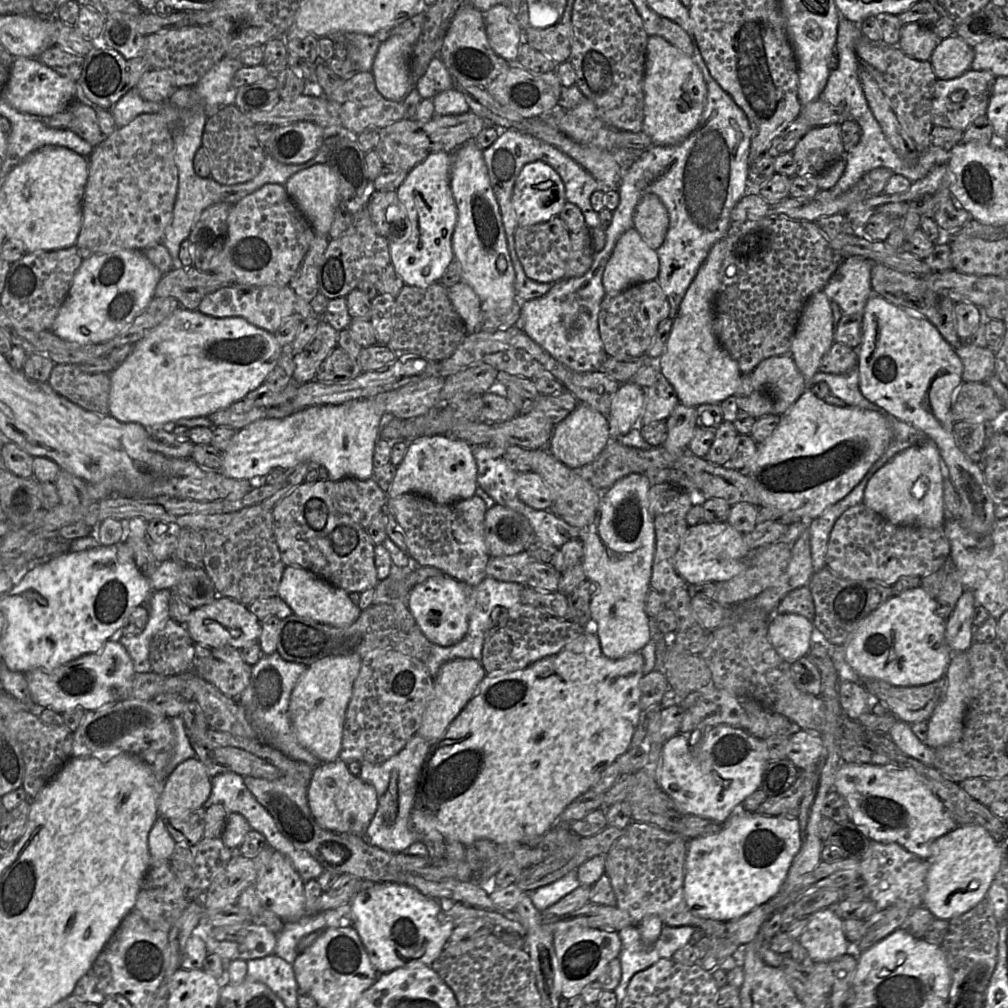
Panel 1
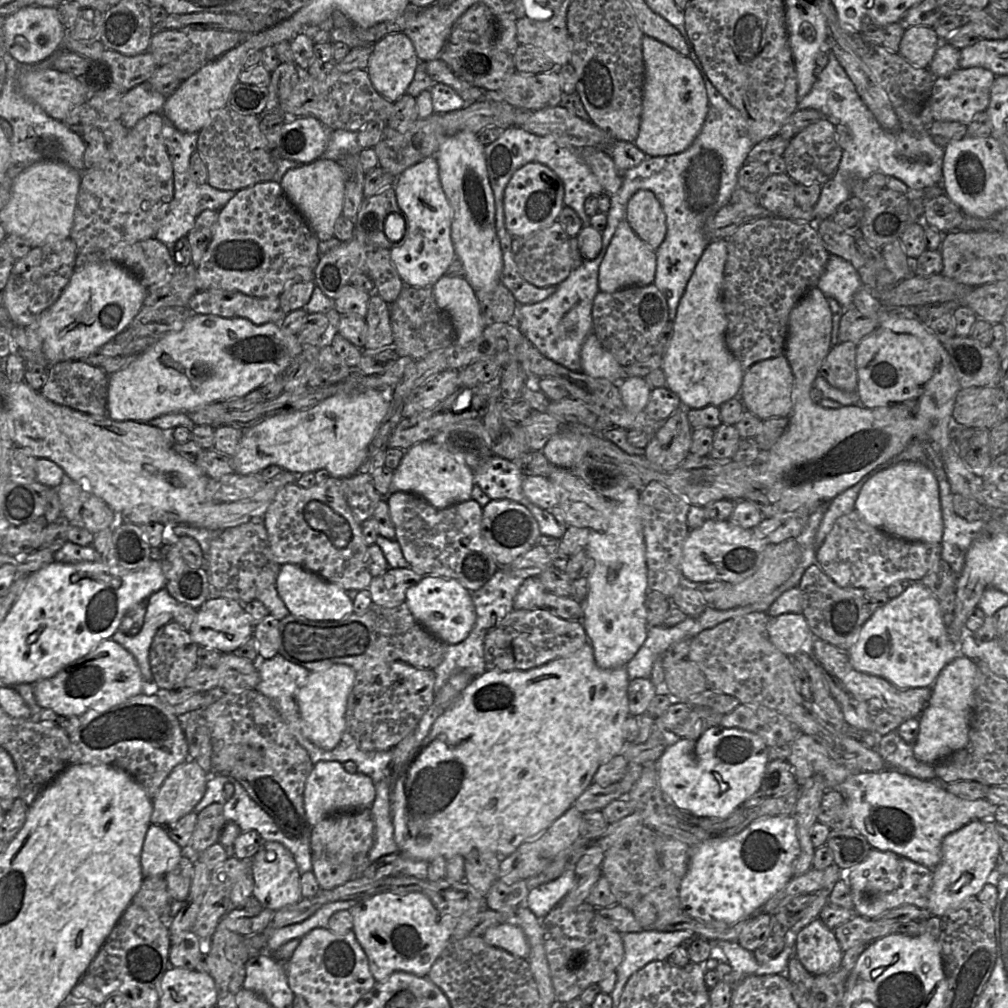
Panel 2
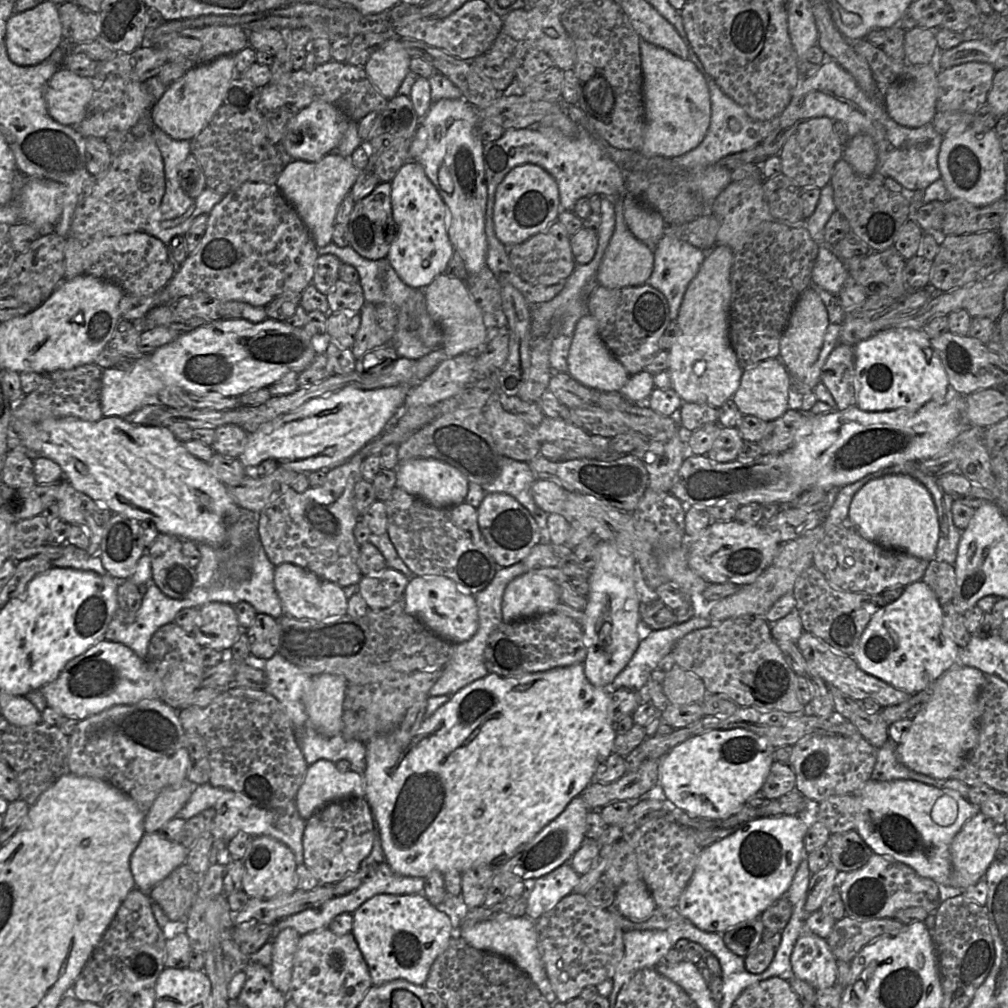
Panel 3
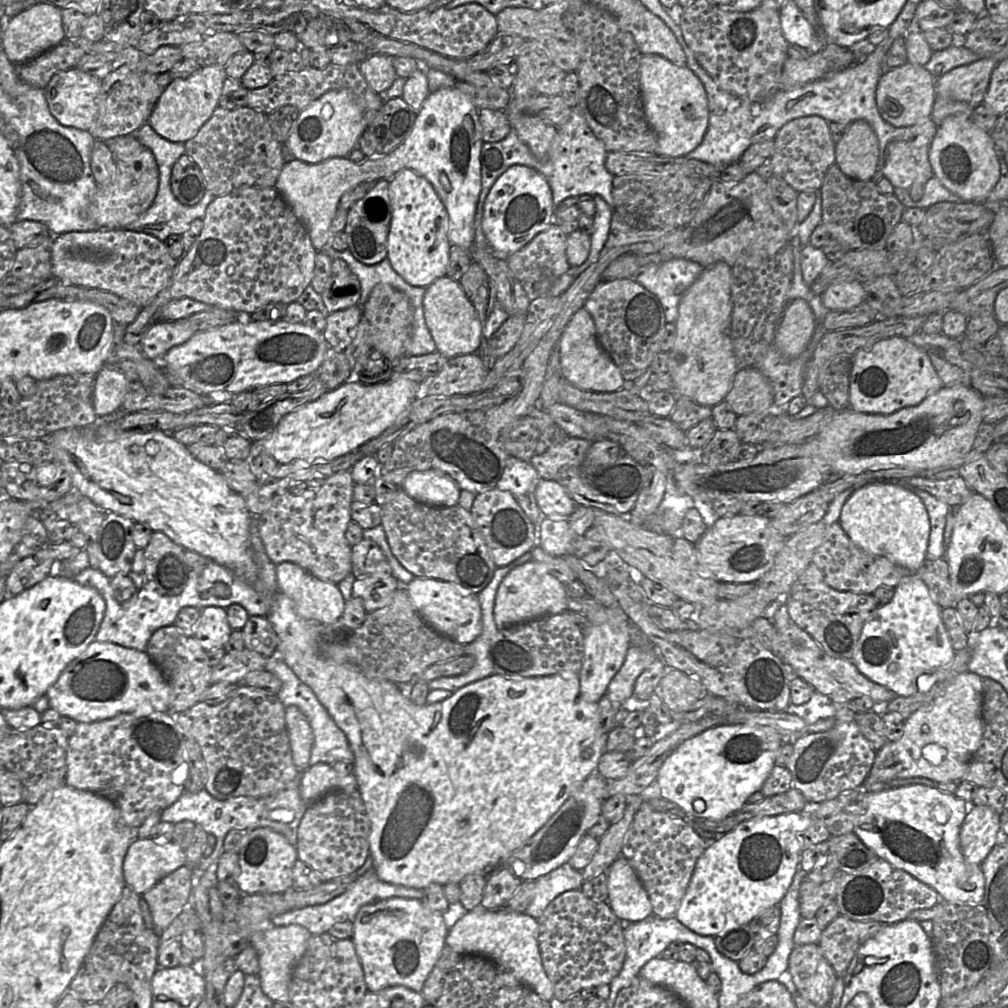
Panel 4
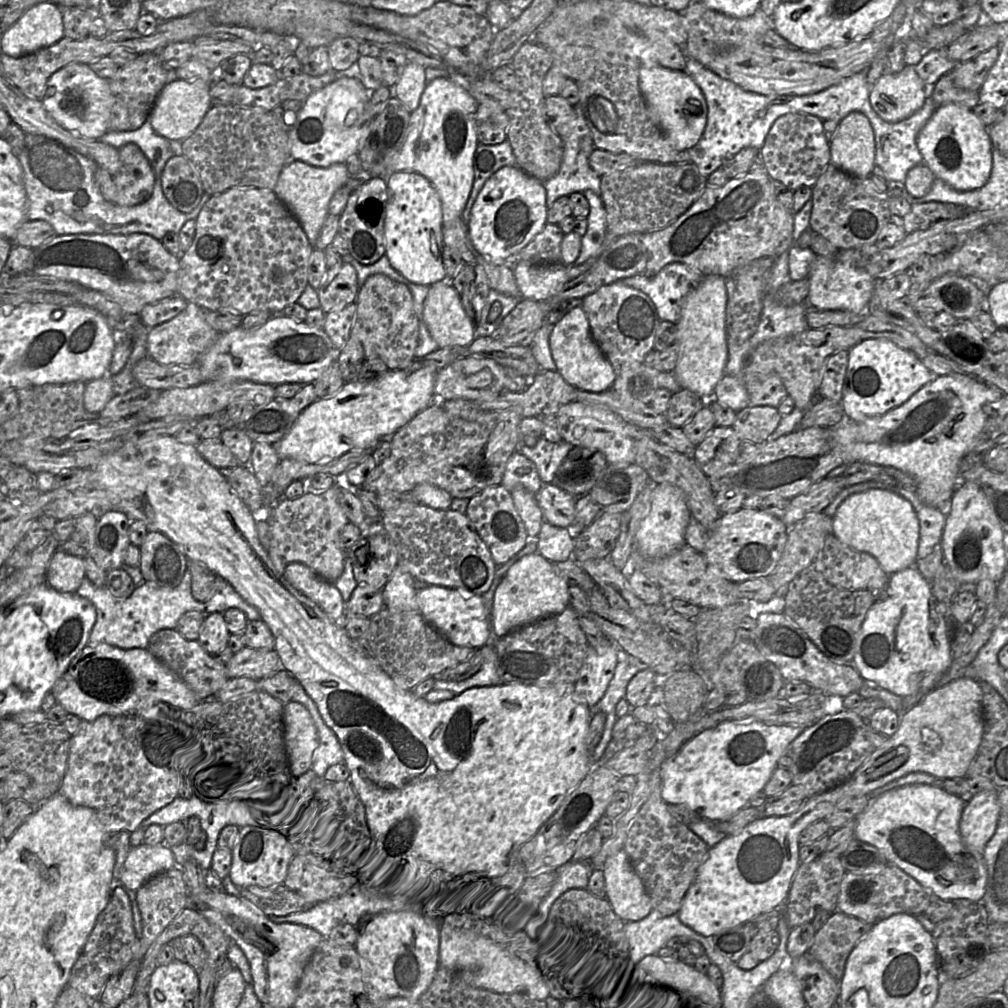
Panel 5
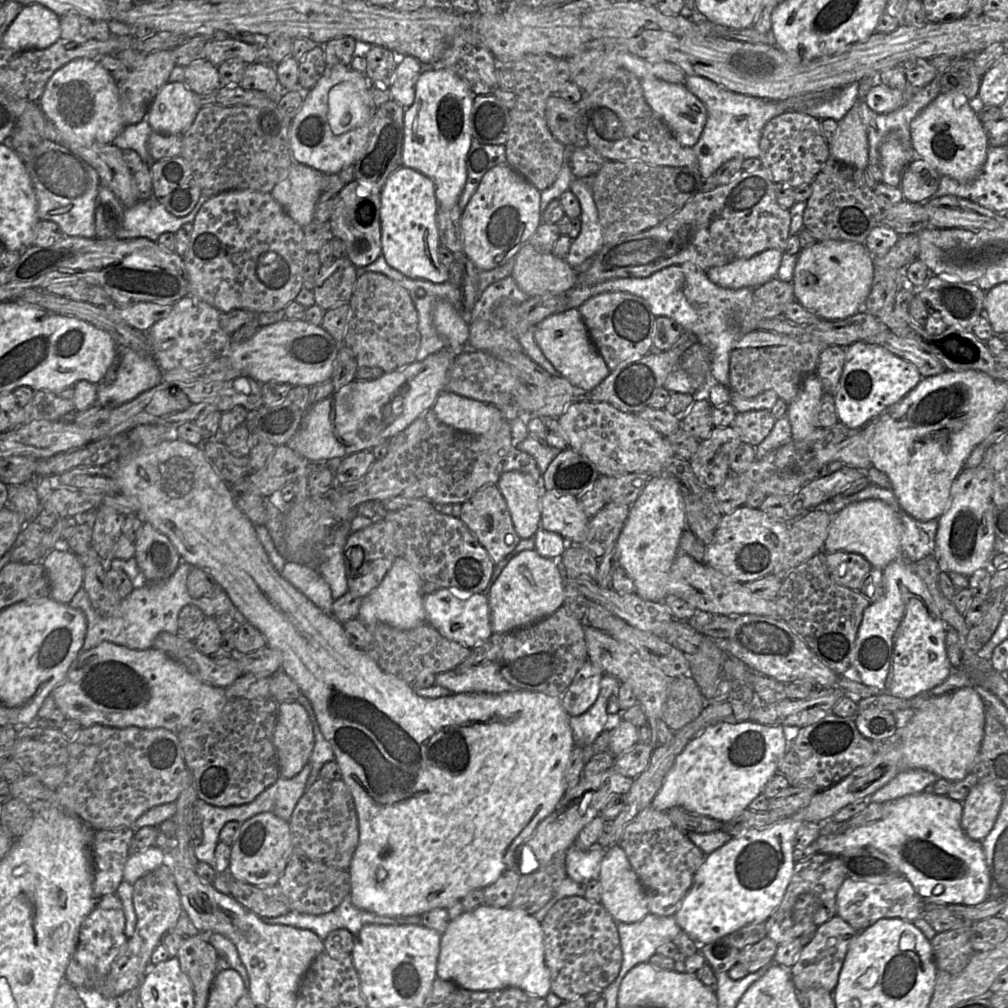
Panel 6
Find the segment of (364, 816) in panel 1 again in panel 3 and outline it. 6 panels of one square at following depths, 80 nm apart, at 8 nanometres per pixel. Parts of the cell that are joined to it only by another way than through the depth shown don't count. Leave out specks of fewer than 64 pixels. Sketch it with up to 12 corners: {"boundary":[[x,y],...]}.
{"boundary":[[308,766],[296,796],[307,821],[326,804],[365,797],[363,773]]}

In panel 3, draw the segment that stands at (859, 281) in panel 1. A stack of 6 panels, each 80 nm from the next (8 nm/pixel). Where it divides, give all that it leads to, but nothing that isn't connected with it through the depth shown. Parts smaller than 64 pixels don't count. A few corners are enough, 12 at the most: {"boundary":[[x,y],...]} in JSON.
{"boundary":[[820,245],[812,283],[838,296],[850,274],[827,245]]}

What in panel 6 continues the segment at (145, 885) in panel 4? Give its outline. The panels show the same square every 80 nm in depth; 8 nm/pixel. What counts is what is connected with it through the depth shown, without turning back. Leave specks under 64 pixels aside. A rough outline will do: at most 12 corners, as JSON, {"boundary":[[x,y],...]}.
{"boundary":[[158,846],[130,855],[123,880],[133,885],[161,867],[166,851]]}

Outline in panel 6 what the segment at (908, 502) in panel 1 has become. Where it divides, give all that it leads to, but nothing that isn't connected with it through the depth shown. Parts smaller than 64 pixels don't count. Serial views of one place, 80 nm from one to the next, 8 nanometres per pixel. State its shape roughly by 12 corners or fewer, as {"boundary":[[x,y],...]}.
{"boundary":[[887,503],[833,515],[824,552],[857,553],[883,570],[903,557],[901,520]]}

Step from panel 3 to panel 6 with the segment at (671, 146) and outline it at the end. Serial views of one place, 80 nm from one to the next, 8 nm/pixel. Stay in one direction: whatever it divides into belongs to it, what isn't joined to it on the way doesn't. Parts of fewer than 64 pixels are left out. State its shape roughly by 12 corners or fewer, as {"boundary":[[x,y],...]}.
{"boundary":[[641,80],[652,111],[693,147],[705,105],[684,84]]}

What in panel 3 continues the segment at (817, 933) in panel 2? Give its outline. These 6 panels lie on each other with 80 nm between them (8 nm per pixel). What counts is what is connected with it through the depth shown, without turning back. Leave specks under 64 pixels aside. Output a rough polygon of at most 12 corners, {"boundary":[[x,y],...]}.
{"boundary":[[825,938],[796,941],[793,975],[816,991],[837,982],[838,962]]}

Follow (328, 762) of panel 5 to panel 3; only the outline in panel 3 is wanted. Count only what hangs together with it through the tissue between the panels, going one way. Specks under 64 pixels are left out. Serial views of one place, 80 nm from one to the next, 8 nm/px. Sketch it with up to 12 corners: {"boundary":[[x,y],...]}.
{"boundary":[[311,721],[294,735],[308,765],[348,760],[354,772],[366,769],[365,744],[338,734],[325,737]]}

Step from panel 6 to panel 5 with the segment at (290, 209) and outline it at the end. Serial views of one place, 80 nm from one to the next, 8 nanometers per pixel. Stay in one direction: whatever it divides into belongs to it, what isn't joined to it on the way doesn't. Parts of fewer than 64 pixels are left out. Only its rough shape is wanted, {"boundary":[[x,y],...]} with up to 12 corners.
{"boundary":[[291,159],[273,191],[314,246],[331,198],[351,177],[345,163]]}

